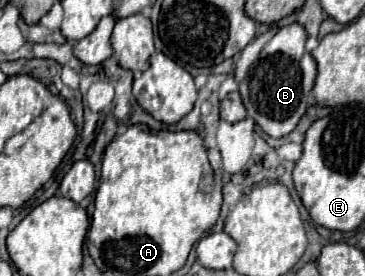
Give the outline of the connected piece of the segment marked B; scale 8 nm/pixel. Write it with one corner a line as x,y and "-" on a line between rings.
296,22
276,30
276,34
274,28
270,28
240,52
240,60
236,64
234,76
240,84
240,96
248,116
252,116
256,124
272,138
290,134
306,112
306,102
316,80
316,62
306,52
304,42
306,30

